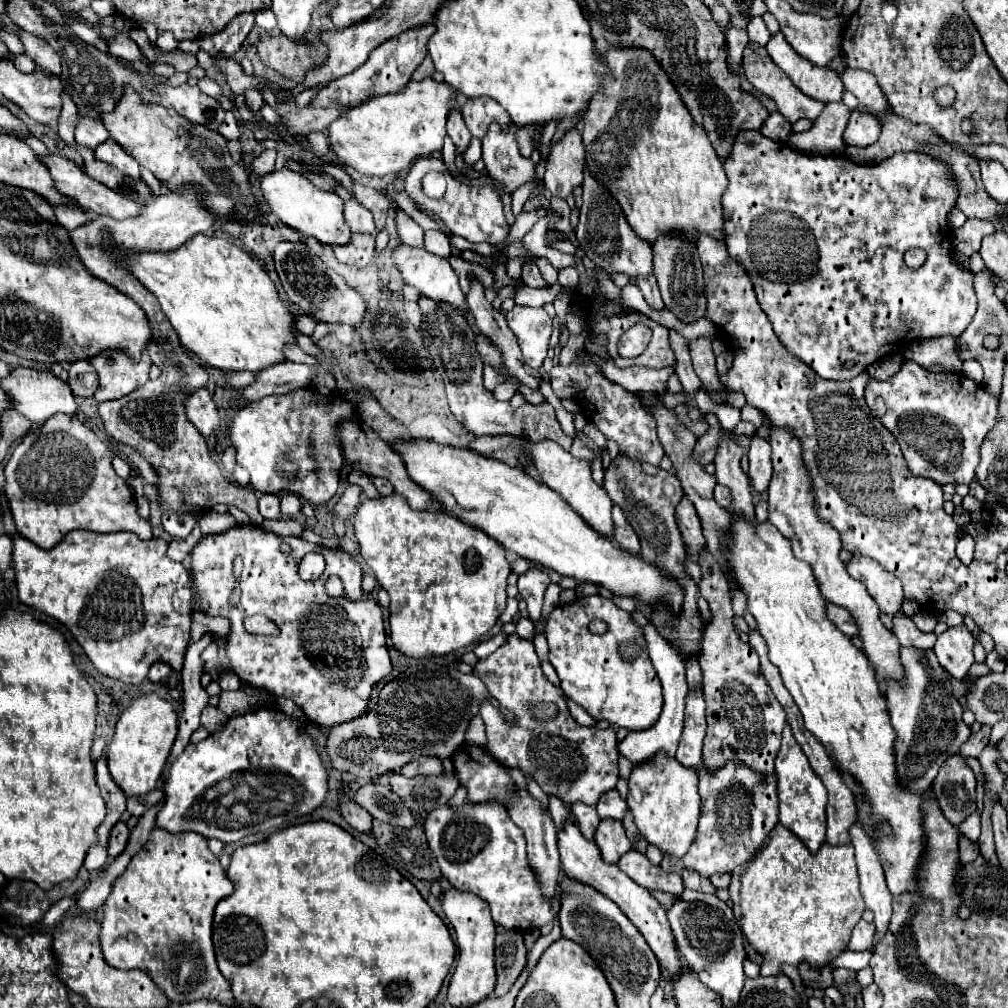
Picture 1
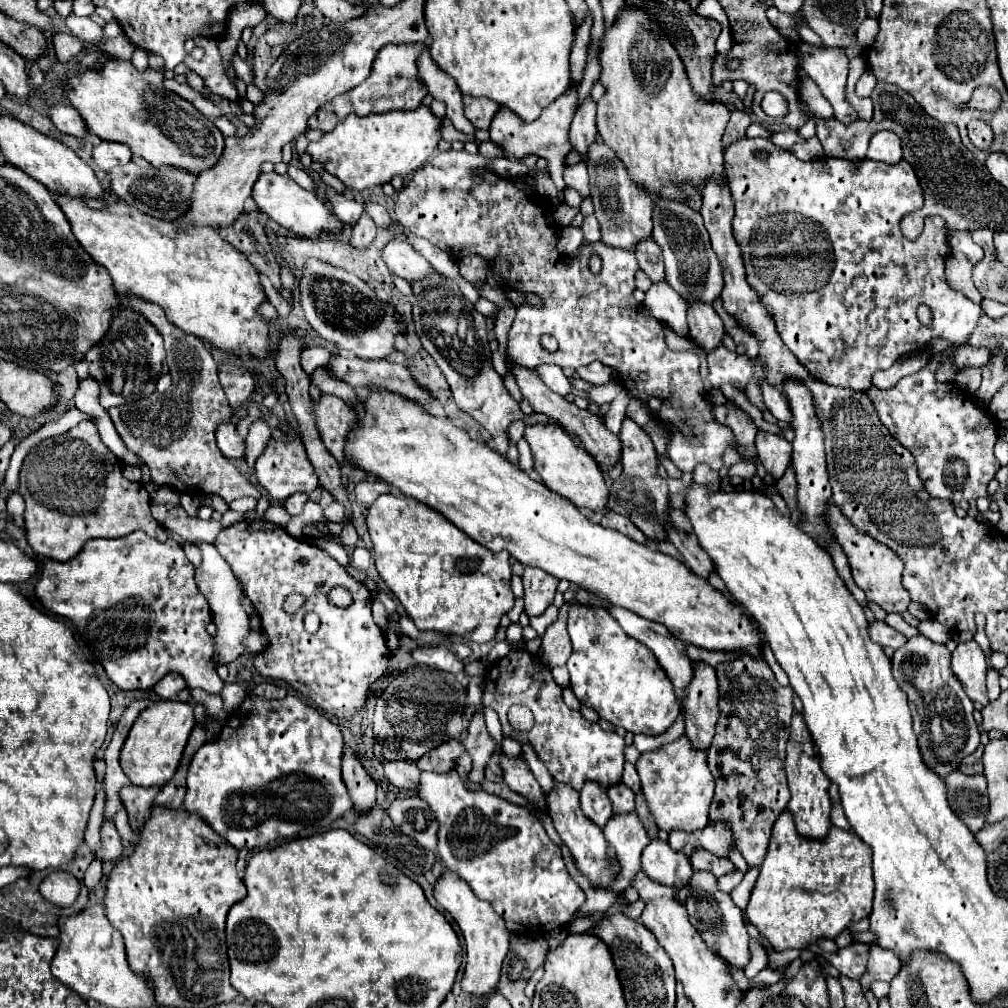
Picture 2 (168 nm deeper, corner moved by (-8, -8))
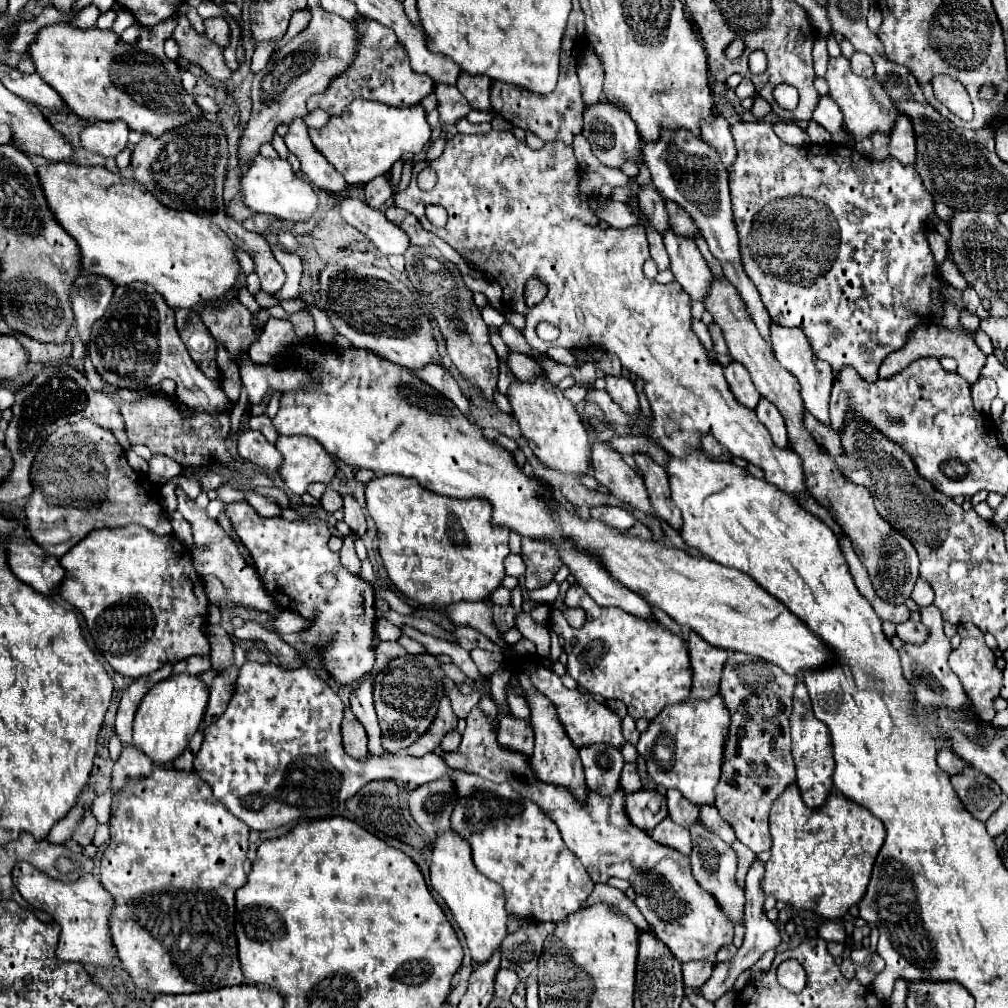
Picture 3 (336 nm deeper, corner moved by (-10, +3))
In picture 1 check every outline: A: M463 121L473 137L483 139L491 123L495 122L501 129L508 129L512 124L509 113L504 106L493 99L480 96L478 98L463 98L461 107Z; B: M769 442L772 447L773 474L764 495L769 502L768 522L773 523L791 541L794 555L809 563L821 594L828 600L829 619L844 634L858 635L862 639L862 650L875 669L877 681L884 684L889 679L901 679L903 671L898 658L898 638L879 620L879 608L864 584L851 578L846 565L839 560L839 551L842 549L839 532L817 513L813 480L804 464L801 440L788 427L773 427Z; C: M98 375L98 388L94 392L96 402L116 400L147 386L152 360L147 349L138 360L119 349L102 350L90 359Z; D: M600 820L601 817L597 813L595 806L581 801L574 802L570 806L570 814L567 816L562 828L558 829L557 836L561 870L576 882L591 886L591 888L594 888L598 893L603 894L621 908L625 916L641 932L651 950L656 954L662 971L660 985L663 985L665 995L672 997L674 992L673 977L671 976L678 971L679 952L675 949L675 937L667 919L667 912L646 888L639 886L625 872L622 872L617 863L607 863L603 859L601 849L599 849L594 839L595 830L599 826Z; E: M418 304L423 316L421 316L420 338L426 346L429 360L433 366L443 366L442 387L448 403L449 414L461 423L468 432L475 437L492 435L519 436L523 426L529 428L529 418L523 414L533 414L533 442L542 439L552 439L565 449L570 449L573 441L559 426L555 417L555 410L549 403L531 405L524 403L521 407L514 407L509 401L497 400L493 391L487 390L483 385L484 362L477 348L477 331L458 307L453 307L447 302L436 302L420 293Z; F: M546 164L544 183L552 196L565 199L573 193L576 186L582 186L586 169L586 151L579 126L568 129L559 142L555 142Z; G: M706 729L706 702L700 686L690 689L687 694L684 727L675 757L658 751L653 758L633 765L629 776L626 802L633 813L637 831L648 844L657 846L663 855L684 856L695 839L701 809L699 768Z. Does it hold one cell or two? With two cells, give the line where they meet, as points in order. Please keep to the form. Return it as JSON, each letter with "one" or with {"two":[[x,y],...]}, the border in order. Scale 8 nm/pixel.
{"A":"one","B":{"two":[[828,603],[842,605],[852,615],[858,627],[858,635]]},"C":"one","D":{"two":[[570,813],[573,814],[580,831],[586,837],[593,839]]},"E":"one","F":"one","G":{"two":[[674,757],[684,765],[698,768]]}}

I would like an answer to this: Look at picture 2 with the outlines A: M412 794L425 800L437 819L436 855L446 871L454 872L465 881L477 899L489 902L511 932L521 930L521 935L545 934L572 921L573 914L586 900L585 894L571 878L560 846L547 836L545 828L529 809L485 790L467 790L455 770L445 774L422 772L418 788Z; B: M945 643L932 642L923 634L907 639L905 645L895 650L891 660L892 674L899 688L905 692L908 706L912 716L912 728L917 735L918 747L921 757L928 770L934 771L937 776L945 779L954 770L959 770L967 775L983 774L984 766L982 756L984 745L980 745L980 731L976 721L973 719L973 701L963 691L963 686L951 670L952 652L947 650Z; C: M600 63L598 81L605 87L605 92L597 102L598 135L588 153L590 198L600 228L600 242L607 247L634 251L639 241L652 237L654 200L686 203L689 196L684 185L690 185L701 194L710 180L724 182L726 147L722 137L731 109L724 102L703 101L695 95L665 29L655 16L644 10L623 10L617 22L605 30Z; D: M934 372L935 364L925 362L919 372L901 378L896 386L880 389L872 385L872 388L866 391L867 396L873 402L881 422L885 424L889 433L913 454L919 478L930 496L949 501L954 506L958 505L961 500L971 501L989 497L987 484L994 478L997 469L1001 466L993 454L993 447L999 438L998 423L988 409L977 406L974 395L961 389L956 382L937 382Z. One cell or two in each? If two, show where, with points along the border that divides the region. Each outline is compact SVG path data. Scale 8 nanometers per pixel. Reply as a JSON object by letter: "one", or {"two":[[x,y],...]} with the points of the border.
{"A":"one","B":{"two":[[979,744],[972,753],[960,762],[957,766],[958,769]]},"C":{"two":[[597,136],[613,151],[615,156],[624,165],[630,178],[653,200]]},"D":"one"}

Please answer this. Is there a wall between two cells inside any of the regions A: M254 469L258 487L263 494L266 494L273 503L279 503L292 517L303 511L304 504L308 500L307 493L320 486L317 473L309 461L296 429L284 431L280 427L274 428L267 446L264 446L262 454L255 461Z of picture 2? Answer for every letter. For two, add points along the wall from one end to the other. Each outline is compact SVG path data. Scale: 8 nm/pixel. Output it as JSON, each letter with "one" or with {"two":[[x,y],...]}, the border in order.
{"A":{"two":[[306,493],[295,492],[278,502]]}}

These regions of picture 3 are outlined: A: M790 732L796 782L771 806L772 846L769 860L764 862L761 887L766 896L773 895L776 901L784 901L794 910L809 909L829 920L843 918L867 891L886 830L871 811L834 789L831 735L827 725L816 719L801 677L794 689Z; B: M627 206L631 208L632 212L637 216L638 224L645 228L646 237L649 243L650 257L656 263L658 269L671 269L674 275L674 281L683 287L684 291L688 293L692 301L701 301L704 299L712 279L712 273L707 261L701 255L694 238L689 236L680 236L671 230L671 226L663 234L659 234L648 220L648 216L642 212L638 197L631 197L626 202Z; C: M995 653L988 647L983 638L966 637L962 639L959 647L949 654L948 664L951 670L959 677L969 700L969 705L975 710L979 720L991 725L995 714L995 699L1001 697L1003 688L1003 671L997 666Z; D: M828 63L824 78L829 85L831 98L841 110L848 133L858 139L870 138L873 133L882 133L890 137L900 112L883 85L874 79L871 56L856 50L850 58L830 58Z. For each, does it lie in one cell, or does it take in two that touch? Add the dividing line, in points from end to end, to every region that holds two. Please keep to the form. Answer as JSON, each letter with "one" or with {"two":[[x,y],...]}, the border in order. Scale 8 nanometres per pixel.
{"A":{"two":[[796,782],[802,800],[812,808],[819,806],[833,789]]},"B":{"two":[[662,234],[661,240],[669,259],[670,268]]},"C":"one","D":{"two":[[848,58],[849,68],[855,74],[873,78]]}}

